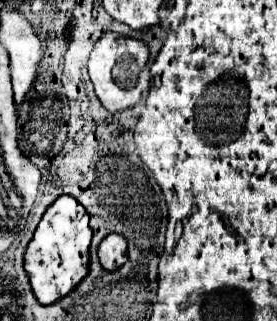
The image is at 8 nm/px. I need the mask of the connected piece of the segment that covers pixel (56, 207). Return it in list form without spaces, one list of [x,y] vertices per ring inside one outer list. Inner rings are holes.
[[[59,196],[43,214],[27,250],[25,250],[25,272],[33,288],[35,298],[41,304],[53,304],[61,296],[69,294],[87,274],[89,268],[89,244],[91,244],[89,214],[71,196]]]

